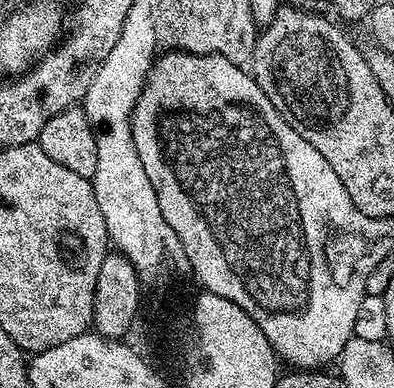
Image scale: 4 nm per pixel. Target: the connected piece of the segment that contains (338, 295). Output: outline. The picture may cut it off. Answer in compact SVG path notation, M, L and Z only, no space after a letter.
M170 50L153 62L153 68L133 107L133 117L129 119L131 134L135 150L139 152L139 162L143 162L143 170L147 170L147 178L151 178L151 186L155 186L159 210L163 210L167 226L175 230L189 259L192 275L197 275L198 282L202 284L200 287L211 294L219 294L219 298L227 298L227 302L235 302L239 310L247 310L255 326L259 326L274 353L284 363L286 360L289 366L297 370L317 370L329 366L325 364L332 365L348 340L358 331L357 315L361 312L363 290L355 277L357 264L367 247L365 220L359 215L355 202L351 202L349 195L341 191L339 178L333 176L331 169L325 167L324 160L301 137L293 135L285 121L278 117L275 106L269 104L268 98L261 95L260 88L250 78L250 73L242 65L232 64L222 56L200 56Z

